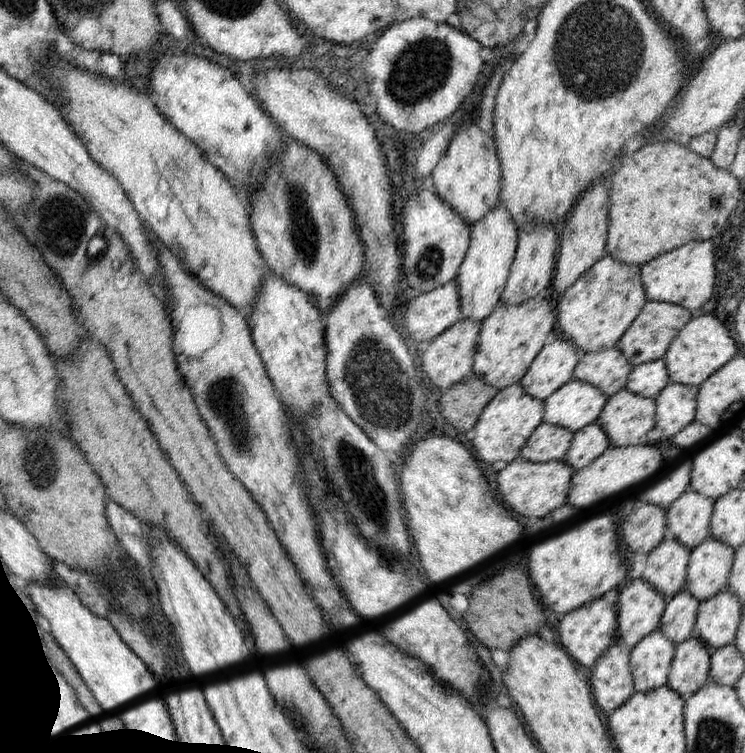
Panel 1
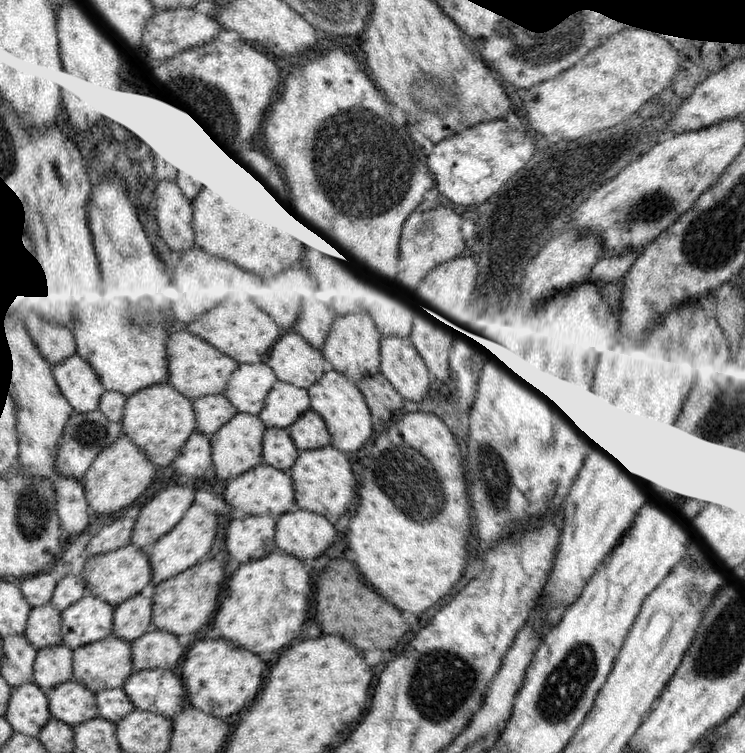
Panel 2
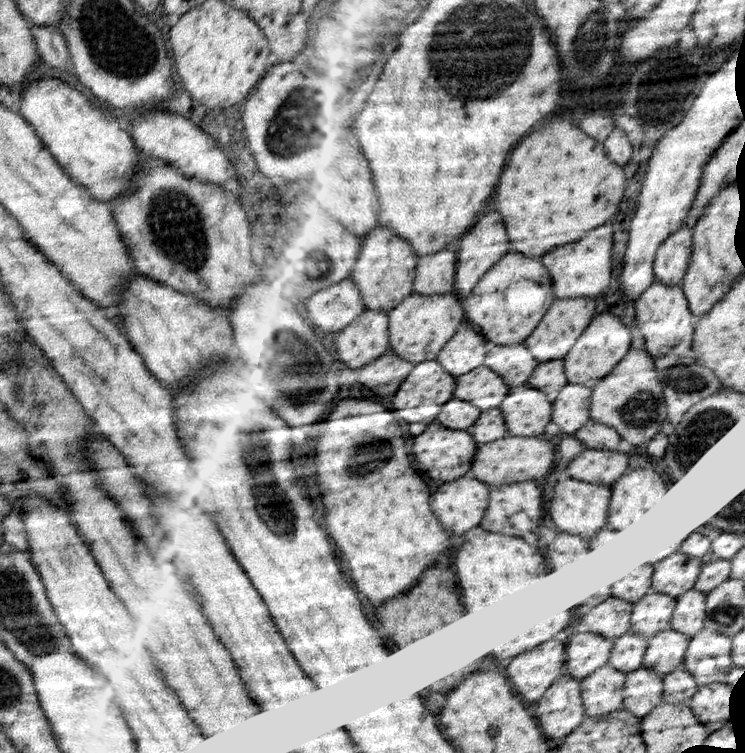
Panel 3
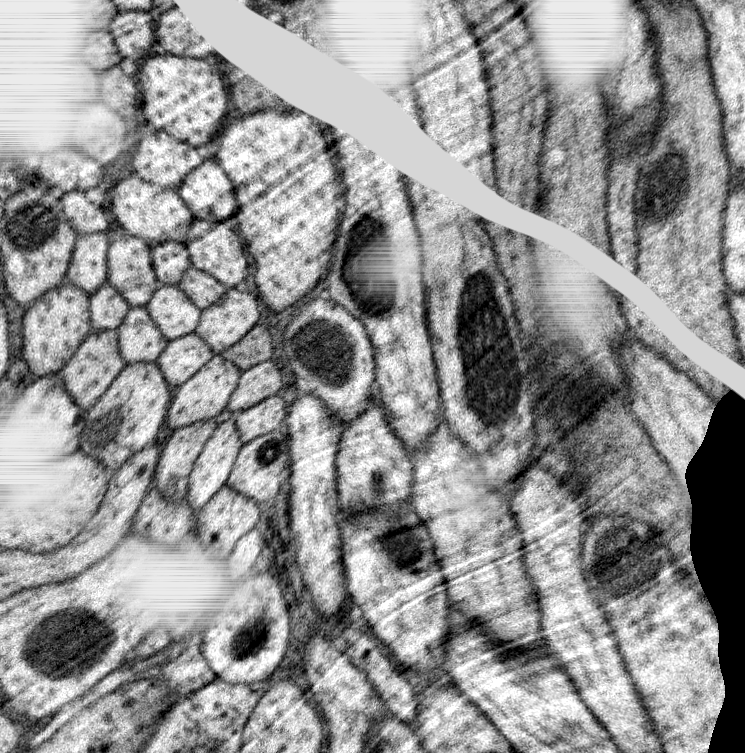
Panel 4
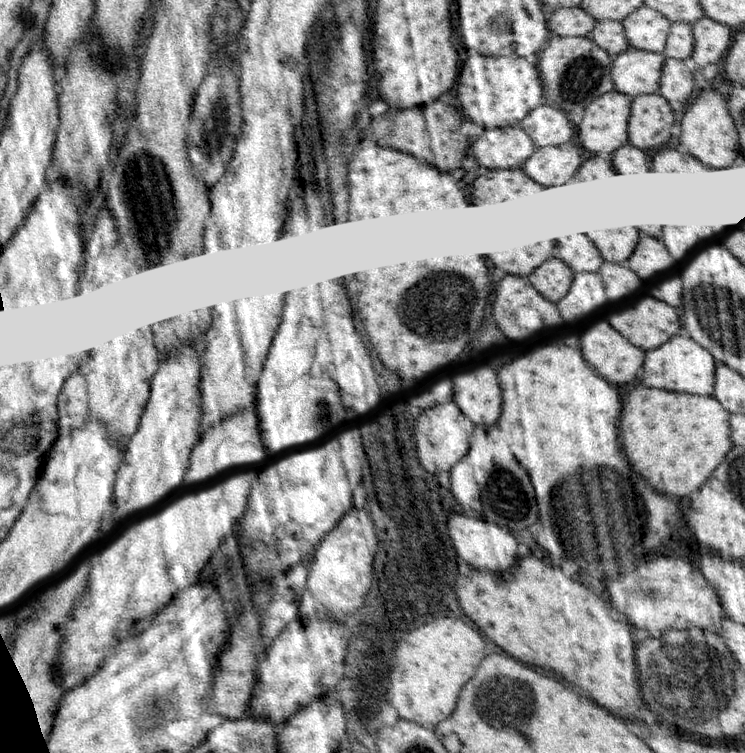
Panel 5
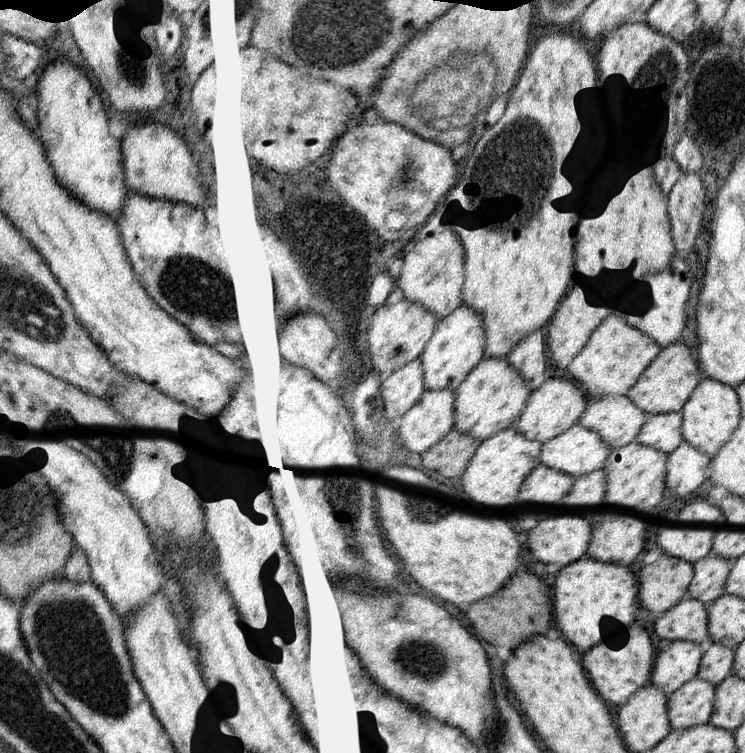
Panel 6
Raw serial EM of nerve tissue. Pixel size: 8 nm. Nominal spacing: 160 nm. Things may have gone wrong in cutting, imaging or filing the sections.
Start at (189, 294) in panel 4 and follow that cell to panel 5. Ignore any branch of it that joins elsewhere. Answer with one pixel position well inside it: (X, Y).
(552, 279)

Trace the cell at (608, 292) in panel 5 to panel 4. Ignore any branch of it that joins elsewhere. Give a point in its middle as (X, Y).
(139, 340)

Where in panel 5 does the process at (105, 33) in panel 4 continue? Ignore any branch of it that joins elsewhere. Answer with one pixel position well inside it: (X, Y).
(574, 20)

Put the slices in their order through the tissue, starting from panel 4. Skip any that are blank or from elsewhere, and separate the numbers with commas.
4, 1, 3, 6, 2, 5

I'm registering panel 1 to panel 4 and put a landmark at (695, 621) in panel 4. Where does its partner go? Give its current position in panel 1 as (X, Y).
(26, 244)

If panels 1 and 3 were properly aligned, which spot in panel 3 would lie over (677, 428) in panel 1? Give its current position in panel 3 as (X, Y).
(575, 422)

